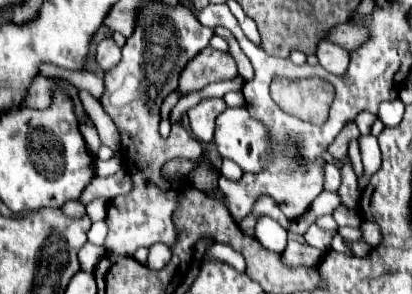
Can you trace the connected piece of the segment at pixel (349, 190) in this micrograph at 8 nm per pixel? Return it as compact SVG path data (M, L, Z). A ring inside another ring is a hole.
M350 157L342 159L340 175L342 175L342 185L340 185L338 193L340 193L340 197L342 197L342 205L356 209L356 207L358 207L358 201L360 201L360 191L358 191L358 185L356 185L356 179L358 179L358 177L356 177L356 173L354 173L354 169L352 169Z

